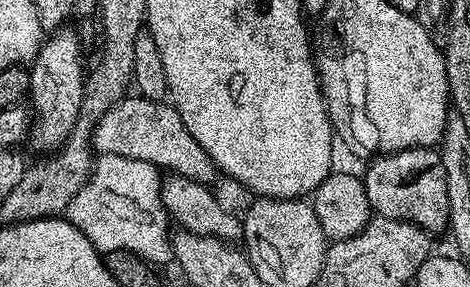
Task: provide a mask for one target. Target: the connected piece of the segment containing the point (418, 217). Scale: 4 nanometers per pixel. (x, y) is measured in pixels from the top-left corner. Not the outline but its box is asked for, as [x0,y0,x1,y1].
[364,148,448,234]

